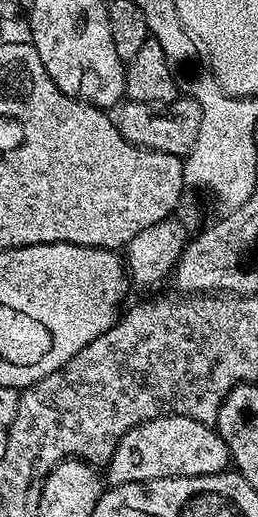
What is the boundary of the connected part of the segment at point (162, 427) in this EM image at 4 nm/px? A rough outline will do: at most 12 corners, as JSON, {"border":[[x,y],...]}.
{"border":[[182,415],[135,425],[109,486],[229,468],[212,425]]}

